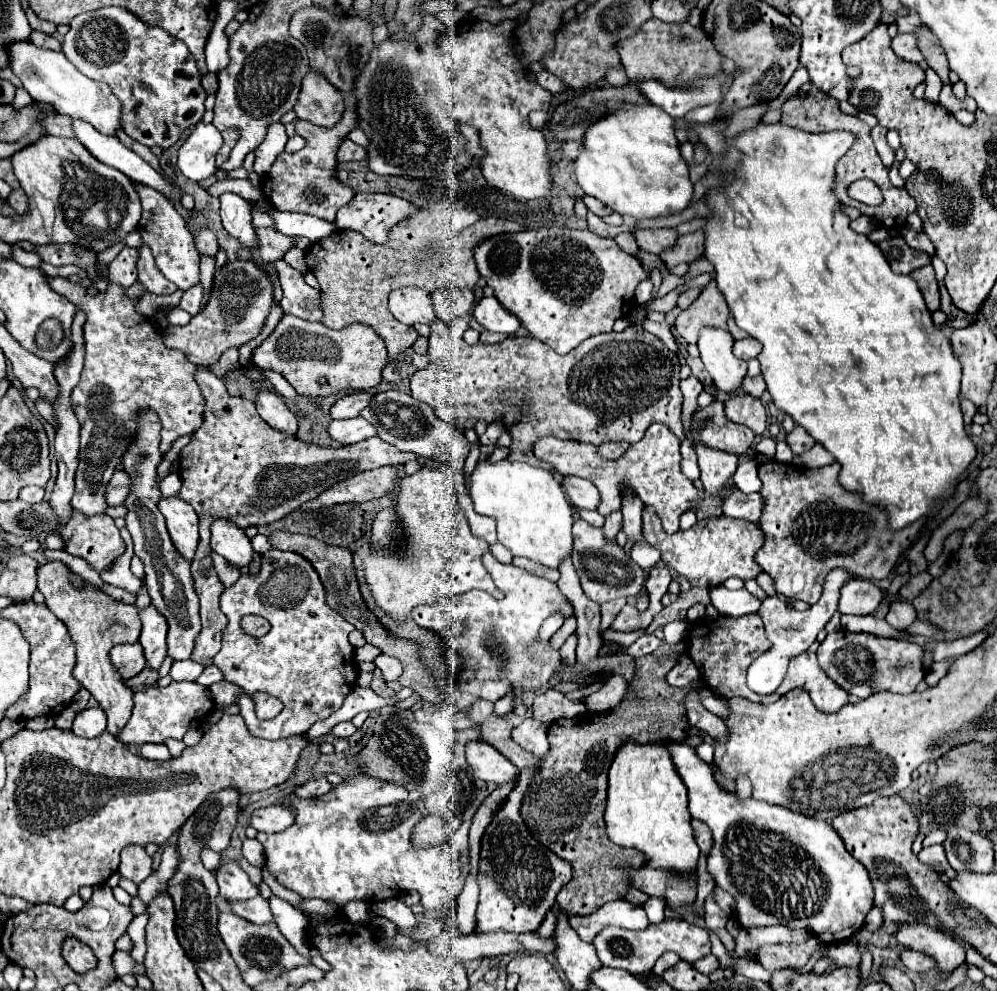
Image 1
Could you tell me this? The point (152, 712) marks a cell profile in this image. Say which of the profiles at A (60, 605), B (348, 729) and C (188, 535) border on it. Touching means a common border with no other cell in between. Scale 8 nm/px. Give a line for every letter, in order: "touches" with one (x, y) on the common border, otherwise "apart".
A: touches (130, 715)
B: apart
C: apart

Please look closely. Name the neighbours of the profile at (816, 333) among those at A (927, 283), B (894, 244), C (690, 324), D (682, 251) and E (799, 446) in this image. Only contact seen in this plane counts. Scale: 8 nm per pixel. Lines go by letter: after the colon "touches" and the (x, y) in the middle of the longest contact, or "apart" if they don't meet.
A: touches (921, 293)
B: touches (888, 262)
C: touches (724, 297)
D: touches (704, 241)
E: touches (807, 431)

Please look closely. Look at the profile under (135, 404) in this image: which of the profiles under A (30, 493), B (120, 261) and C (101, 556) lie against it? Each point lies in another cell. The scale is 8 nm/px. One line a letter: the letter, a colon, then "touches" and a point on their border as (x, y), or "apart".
A: apart
B: touches (118, 284)
C: touches (85, 514)

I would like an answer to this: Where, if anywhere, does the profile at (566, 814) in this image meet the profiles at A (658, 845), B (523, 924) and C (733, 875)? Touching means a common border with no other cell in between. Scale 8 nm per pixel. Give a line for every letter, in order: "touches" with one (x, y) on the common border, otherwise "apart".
A: touches (605, 801)
B: touches (537, 838)
C: touches (676, 740)

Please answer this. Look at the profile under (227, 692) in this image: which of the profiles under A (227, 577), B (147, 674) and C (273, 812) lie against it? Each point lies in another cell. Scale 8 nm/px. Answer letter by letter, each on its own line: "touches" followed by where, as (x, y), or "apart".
A: apart
B: apart
C: apart

